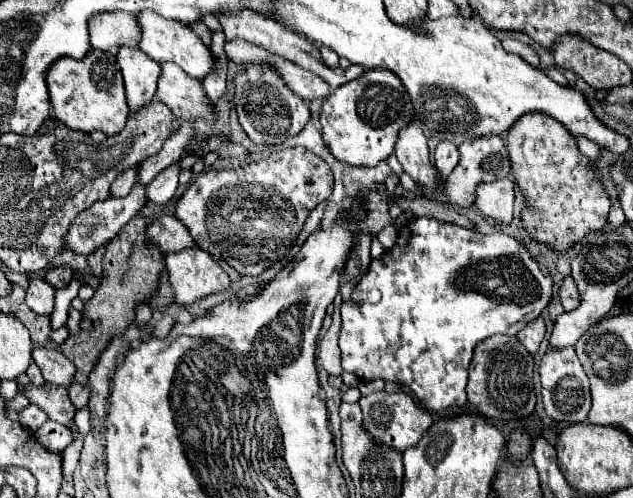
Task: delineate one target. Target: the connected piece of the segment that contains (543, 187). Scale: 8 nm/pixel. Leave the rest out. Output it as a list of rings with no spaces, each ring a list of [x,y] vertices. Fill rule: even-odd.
[[[528,113],[506,133],[506,147],[512,161],[514,181],[528,199],[530,211],[522,213],[530,237],[560,251],[580,241],[586,233],[606,225],[610,199],[590,173],[590,161],[580,155],[574,137],[544,113]]]

